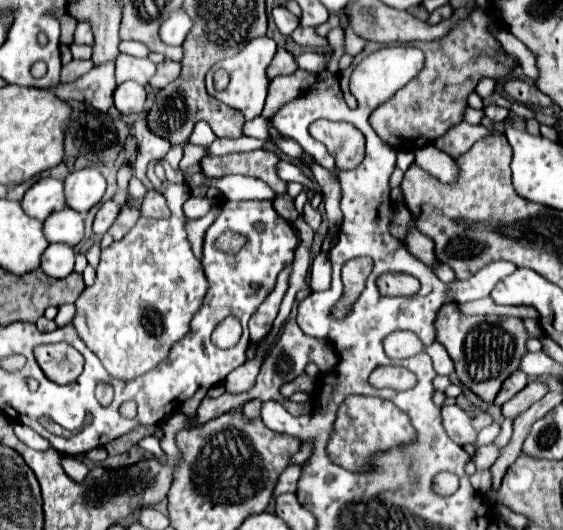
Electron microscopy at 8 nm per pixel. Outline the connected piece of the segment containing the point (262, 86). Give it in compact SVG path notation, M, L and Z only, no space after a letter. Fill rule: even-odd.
M263 36L263 38L253 40L237 56L233 56L231 60L223 60L223 62L215 64L215 68L211 68L211 74L207 74L207 92L211 92L211 96L221 100L223 104L229 104L231 108L241 110L247 120L257 118L261 114L261 110L263 110L265 96L267 96L267 84L269 84L269 78L265 76L265 68L269 66L269 62L275 56L275 52L277 52L277 46L275 46L275 42L271 38ZM217 70L225 70L229 74L229 78L231 78L229 86L225 90L217 90L213 86L213 74Z

